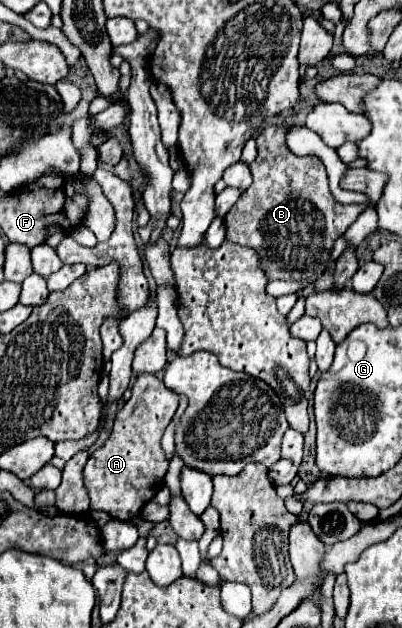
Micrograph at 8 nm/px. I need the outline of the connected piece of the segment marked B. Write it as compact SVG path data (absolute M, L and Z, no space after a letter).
M270 125L262 129L256 137L258 157L250 163L254 183L240 195L238 203L226 213L226 239L238 245L248 245L262 255L268 279L308 279L312 275L322 275L334 241L356 221L356 217L366 209L366 205L342 205L338 203L330 189L324 163L314 157L298 157L286 145L286 133L292 125Z

